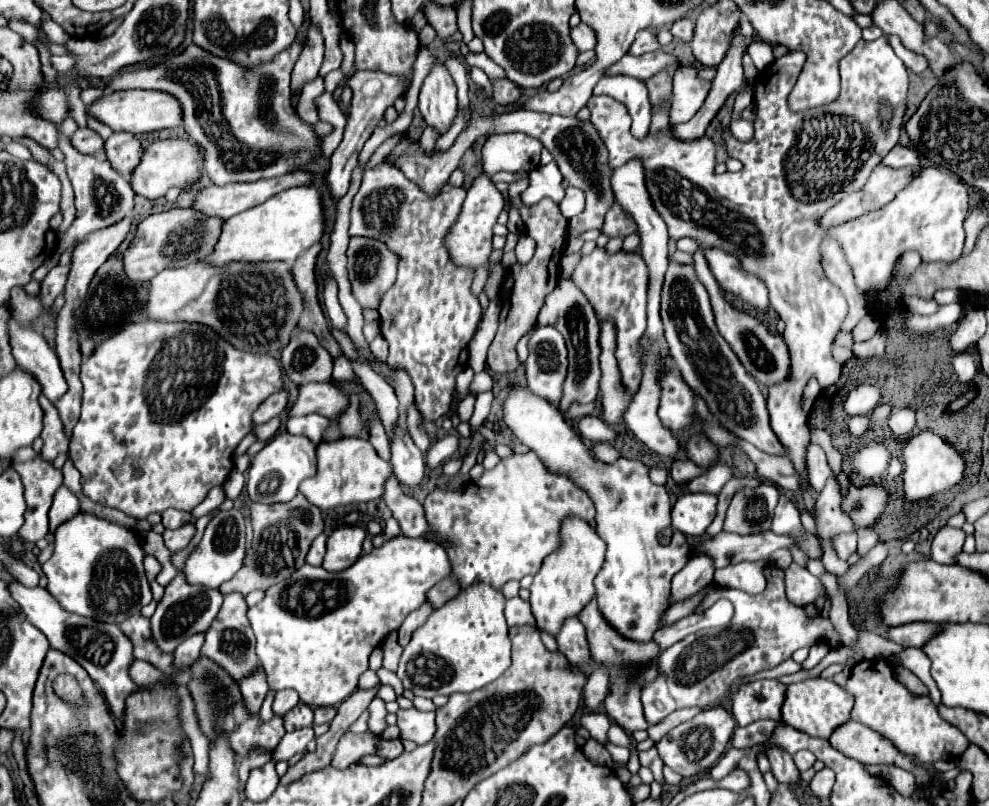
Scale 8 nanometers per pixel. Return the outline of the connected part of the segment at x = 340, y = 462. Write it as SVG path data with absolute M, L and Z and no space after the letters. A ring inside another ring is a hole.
M342 438L318 444L318 474L300 484L300 492L320 510L370 502L382 496L384 480L390 476L392 466L382 460L372 444L364 438Z

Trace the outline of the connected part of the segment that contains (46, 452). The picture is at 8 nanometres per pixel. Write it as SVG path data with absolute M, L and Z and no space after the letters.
M41 394L38 401L44 410L44 430L40 434L44 440L42 458L46 462L54 462L58 458L58 454L68 454L70 436L64 432L64 424L60 424L60 416L58 416L56 408L50 404L50 400L46 400Z

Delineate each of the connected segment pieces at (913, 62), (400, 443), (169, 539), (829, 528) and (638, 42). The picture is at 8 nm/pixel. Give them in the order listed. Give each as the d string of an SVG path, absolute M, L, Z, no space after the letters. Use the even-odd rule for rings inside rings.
M886 36L888 38L888 44L894 48L894 52L902 58L902 62L912 70L912 72L924 72L928 68L928 60L924 60L924 56L920 54L912 54L910 50L906 50L902 44L900 44L900 38L898 36Z
M396 426L394 432L396 432L396 438L390 446L394 472L404 488L418 488L426 472L424 454L416 448L412 438L404 430Z
M184 524L182 528L176 528L176 530L164 530L164 534L162 534L164 536L164 544L166 544L166 548L170 552L184 550L190 544L194 532L196 532L194 524Z
M828 478L824 490L818 496L816 502L816 512L818 512L818 534L822 538L832 538L836 534L848 534L854 532L852 520L848 520L848 514L840 508L840 484L834 478Z
M640 30L640 32L636 34L636 40L632 42L628 54L630 54L630 56L640 56L640 54L658 50L658 46L660 46L660 44L658 44L654 32L650 32L650 30Z

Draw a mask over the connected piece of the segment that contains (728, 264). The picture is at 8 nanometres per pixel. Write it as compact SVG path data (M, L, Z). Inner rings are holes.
M706 248L706 260L712 268L714 278L722 286L724 292L732 292L744 302L752 304L754 308L766 310L768 308L768 288L766 284L744 272L740 260L736 256L724 252L722 248Z

